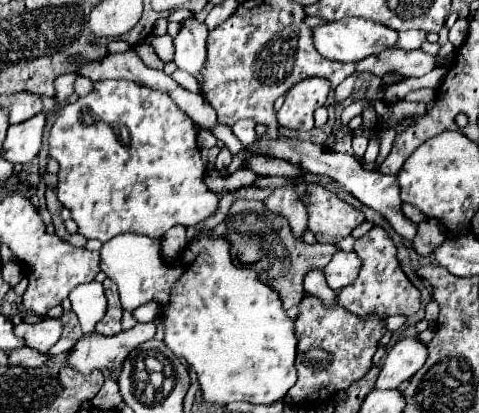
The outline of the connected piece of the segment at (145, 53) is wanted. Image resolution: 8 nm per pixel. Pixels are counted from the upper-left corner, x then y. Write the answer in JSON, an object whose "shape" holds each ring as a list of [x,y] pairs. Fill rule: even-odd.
{"shape":[[[146,43],[141,44],[141,46],[139,44],[137,45],[136,51],[148,67],[158,70],[163,69],[164,62],[156,55],[152,46]]]}

